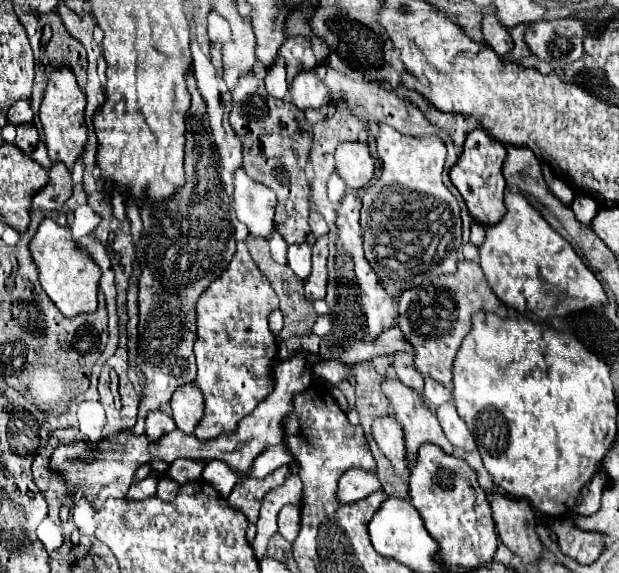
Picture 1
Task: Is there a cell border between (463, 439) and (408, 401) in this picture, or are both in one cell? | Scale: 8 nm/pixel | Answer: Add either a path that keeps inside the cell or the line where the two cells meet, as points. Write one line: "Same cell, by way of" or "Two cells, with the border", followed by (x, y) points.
Two cells, with the border (434, 408), (436, 418), (446, 438), (455, 446), (455, 449)

